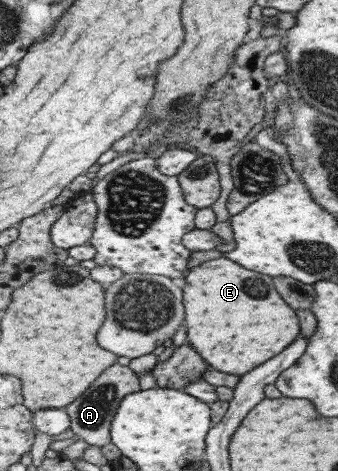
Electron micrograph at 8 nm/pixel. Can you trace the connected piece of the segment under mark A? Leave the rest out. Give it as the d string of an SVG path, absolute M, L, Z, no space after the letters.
M112 364L78 396L63 407L69 417L69 428L88 445L102 447L109 442L109 427L116 405L124 395L138 391L138 376L128 367Z

